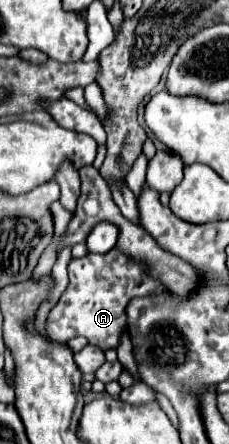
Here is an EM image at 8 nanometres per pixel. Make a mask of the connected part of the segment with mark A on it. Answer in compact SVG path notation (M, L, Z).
M115 248L105 253L105 255L87 253L81 259L71 259L67 291L61 295L59 303L51 309L51 315L47 317L47 323L45 323L45 331L55 341L69 341L71 337L81 335L91 345L99 345L101 349L117 347L119 335L127 327L127 323L125 323L125 307L127 307L127 303L133 297L143 297L143 295L149 295L149 293L155 293L155 291L159 293L163 289L167 289L163 283L159 283L157 279L153 279L147 273L143 273L143 267L137 261L131 261L129 257L125 257L121 251Z

